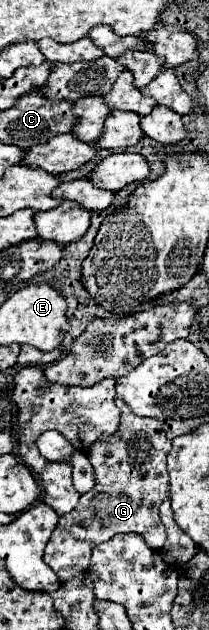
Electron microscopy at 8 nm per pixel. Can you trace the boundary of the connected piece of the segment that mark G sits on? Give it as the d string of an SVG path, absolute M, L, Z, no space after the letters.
M115 397L115 403L121 409L121 427L109 439L103 439L101 443L97 443L97 447L89 447L89 451L87 451L87 457L95 469L97 485L91 491L87 491L85 495L81 495L77 507L71 513L67 513L59 519L59 523L51 535L51 541L45 547L43 561L57 573L57 577L61 581L67 581L79 573L85 573L89 567L93 547L97 543L107 541L109 537L113 537L117 533L139 531L139 535L145 539L145 543L149 543L149 547L155 547L155 549L163 547L163 543L165 543L165 527L159 519L159 505L169 497L169 475L167 475L165 459L167 459L167 453L171 451L171 441L165 437L161 423L157 423L155 419L135 415L125 405L125 401L121 401L121 397Z

